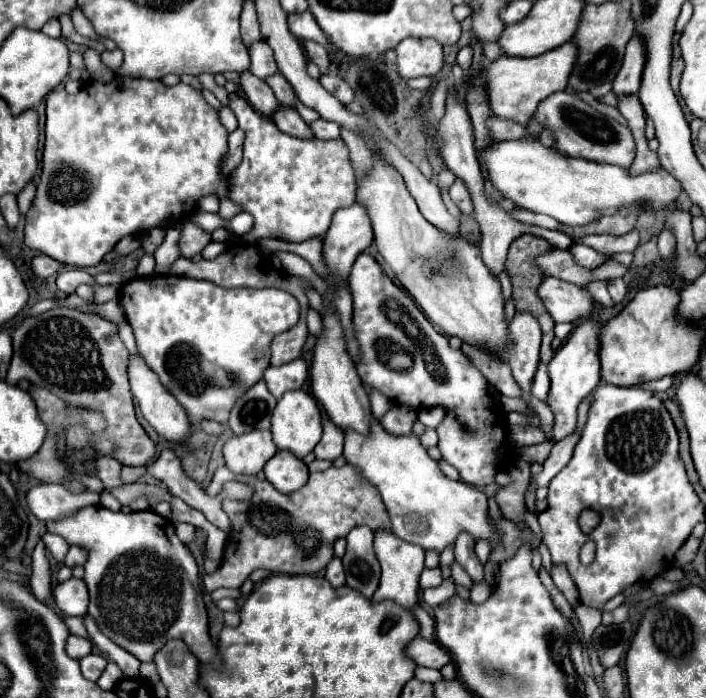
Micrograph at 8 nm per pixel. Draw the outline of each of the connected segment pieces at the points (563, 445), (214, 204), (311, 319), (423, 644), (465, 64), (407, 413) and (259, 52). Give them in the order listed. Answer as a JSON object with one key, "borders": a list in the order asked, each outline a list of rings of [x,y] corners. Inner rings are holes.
{"borders":[[[[572,433],[572,435],[568,435],[566,439],[558,441],[558,443],[552,447],[548,459],[546,459],[544,465],[542,465],[542,471],[532,477],[536,489],[548,487],[550,479],[556,477],[558,471],[560,471],[564,465],[568,465],[570,457],[572,457],[572,451],[574,451],[574,445],[578,443],[578,439],[580,439],[580,435],[578,435],[578,433]]],[[[204,195],[204,199],[200,199],[198,209],[200,211],[208,211],[208,213],[218,213],[218,197],[216,195]]],[[[308,309],[308,331],[318,335],[320,333],[320,327],[322,327],[322,319],[320,319],[320,313],[316,309]]],[[[414,637],[406,647],[404,653],[422,667],[432,667],[432,669],[442,669],[444,665],[450,663],[450,655],[446,649],[442,649],[436,641],[428,641],[424,637]]],[[[468,45],[462,49],[459,50],[457,56],[456,56],[456,60],[455,62],[465,71],[467,72],[468,69],[470,68],[471,64],[472,64],[472,57],[473,57],[473,53],[472,53],[472,49],[471,47]]],[[[394,405],[382,419],[380,423],[384,425],[386,431],[394,433],[394,435],[408,435],[412,433],[412,425],[418,419],[418,411],[412,407],[404,407],[404,405]]],[[[260,41],[260,43],[252,43],[252,47],[248,47],[248,55],[250,55],[250,71],[260,77],[266,79],[268,75],[278,73],[272,49],[268,47],[268,43]]]]}

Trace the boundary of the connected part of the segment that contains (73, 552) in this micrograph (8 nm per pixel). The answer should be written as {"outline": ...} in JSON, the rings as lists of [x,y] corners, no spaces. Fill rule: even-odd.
{"outline":[[[72,545],[70,551],[66,553],[66,559],[64,559],[64,565],[68,567],[76,567],[76,565],[84,565],[88,559],[88,551],[84,547],[78,547],[78,545]]]}

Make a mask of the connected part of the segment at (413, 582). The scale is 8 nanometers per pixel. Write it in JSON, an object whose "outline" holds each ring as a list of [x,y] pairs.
{"outline":[[[392,531],[376,533],[374,535],[374,549],[376,549],[376,557],[378,557],[380,567],[382,567],[382,577],[380,577],[380,587],[376,589],[376,593],[372,597],[372,603],[394,601],[400,607],[412,611],[418,605],[416,587],[418,587],[420,573],[424,569],[424,549],[410,545],[410,543],[404,543]]]}

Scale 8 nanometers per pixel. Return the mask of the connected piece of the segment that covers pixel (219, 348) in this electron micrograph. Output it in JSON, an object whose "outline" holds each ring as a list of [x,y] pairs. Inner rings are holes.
{"outline":[[[168,275],[132,277],[124,283],[118,301],[124,307],[128,323],[134,329],[140,355],[160,377],[162,385],[180,401],[188,413],[192,431],[200,427],[200,421],[226,423],[236,399],[248,391],[270,365],[270,343],[274,335],[290,329],[298,323],[298,301],[282,289],[224,289],[210,281]]]}

